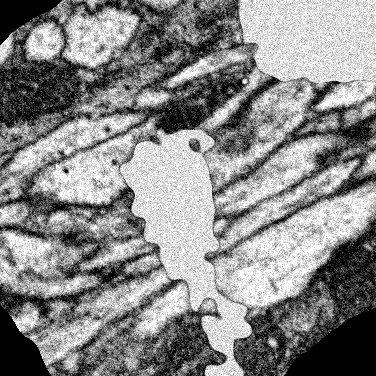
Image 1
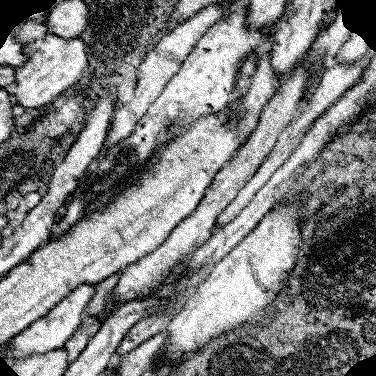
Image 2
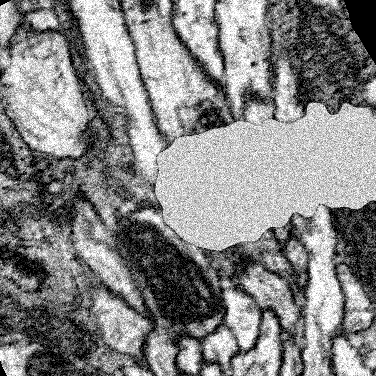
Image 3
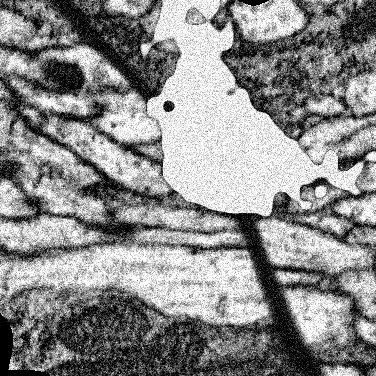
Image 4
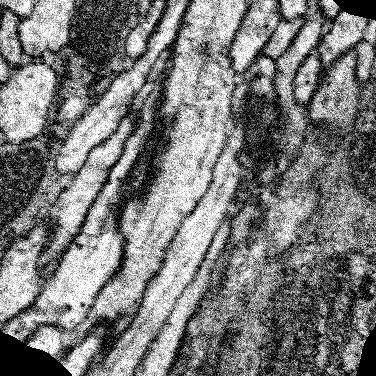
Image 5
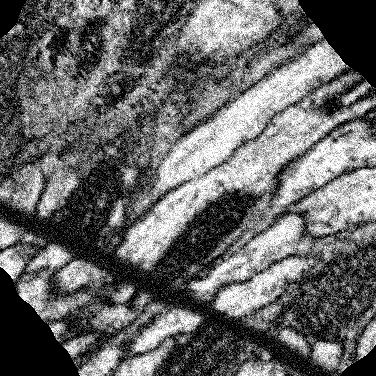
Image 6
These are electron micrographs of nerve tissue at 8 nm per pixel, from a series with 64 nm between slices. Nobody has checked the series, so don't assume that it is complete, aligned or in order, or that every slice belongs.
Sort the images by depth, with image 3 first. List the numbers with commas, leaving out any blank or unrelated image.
3, 6, 5, 2, 1, 4

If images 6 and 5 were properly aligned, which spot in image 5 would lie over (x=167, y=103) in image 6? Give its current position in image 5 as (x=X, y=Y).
(x=243, y=268)

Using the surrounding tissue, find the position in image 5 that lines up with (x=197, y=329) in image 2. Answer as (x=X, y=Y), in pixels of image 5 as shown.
(x=321, y=141)

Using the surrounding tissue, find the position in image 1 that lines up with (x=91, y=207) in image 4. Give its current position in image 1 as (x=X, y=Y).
(x=116, y=271)

